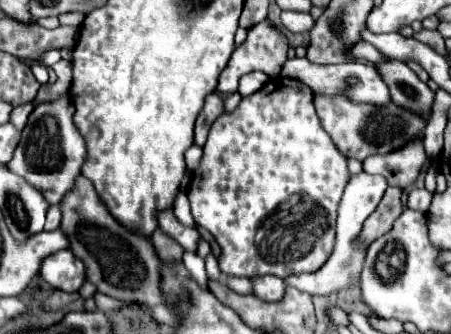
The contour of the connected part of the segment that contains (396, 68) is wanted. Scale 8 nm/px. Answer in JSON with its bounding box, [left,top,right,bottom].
[376,59,434,117]

